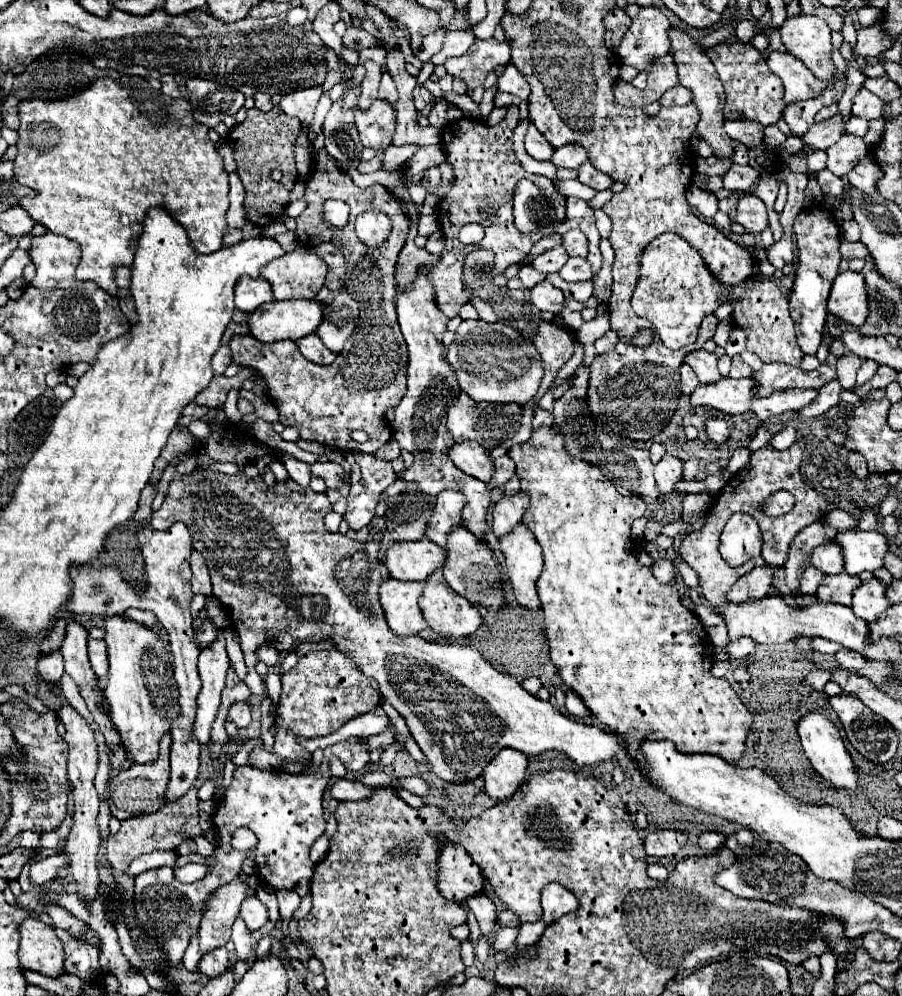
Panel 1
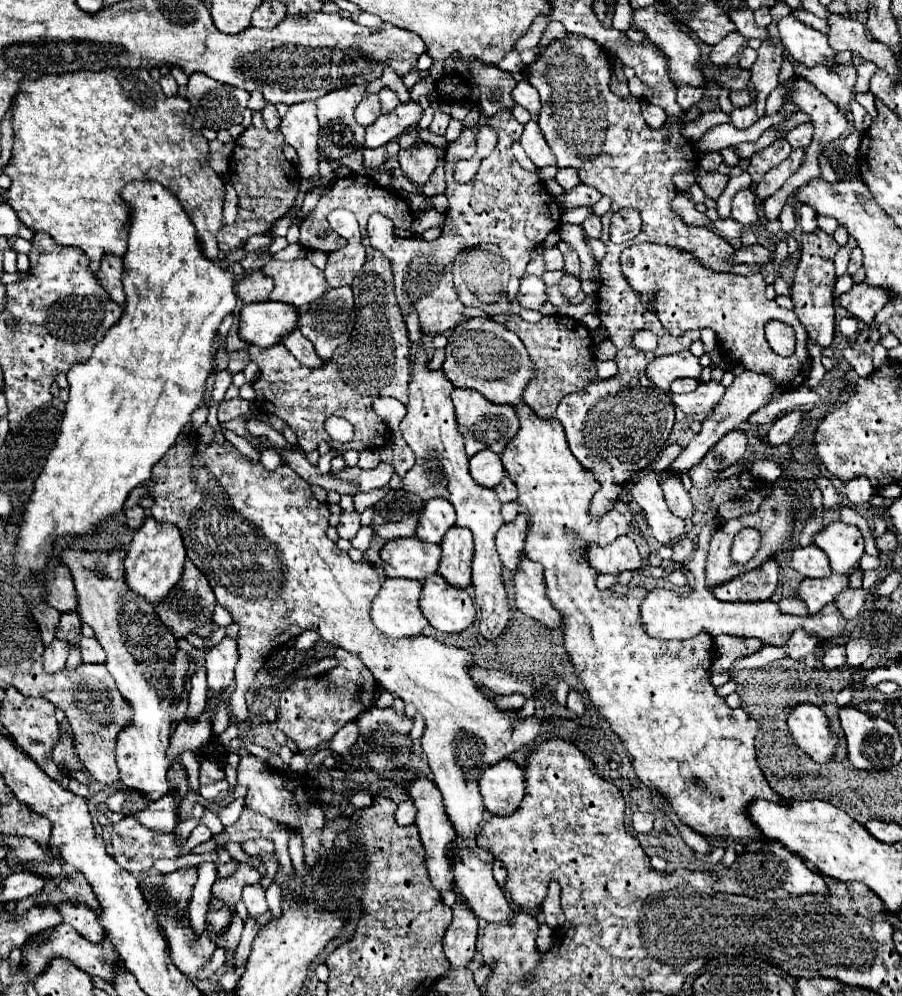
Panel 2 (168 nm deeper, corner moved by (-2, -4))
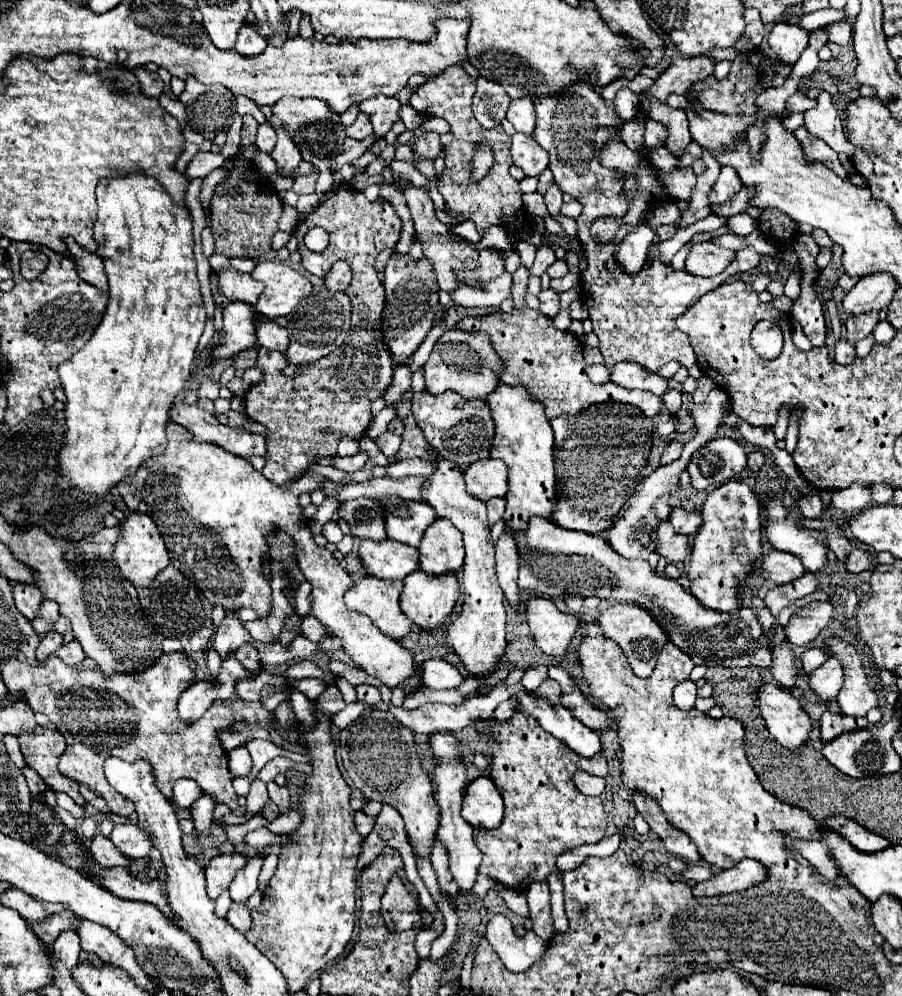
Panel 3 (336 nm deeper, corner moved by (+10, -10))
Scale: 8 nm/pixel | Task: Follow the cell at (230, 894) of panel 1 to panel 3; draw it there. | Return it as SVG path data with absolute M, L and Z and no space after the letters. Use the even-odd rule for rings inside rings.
M237 850L233 854L219 854L207 864L207 868L205 868L207 896L211 900L217 900L219 894L225 888L229 888L229 884L237 876L237 872L245 866L245 856L247 856L247 852Z

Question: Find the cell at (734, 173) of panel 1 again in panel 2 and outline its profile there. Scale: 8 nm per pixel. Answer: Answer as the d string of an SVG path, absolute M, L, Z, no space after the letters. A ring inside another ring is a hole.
M695 168L695 176L697 176L697 184L701 186L701 190L705 192L707 198L717 200L721 196L721 192L727 186L727 176L719 174L719 172L707 172L703 168Z

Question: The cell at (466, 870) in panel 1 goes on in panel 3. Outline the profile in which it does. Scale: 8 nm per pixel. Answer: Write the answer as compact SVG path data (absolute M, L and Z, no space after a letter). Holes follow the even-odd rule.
M365 710L353 724L341 730L339 756L351 782L367 800L391 804L403 816L415 858L429 860L439 828L439 806L433 800L435 790L431 778L419 764L413 734L403 728L391 712Z

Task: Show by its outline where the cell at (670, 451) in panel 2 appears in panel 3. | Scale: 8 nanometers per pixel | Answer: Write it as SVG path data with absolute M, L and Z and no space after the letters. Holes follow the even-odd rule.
M671 441L667 446L665 447L661 462L663 465L670 464L671 462L674 462L675 460L679 459L681 456L681 452L683 450L683 444L678 441Z

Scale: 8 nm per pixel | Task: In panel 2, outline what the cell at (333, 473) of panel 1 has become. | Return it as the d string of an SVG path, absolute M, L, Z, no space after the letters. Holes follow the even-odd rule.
M381 462L373 470L361 470L361 468L355 466L355 468L347 468L343 472L335 472L335 476L341 478L341 480L355 480L355 482L359 482L361 492L387 486L387 482L391 480L393 474L395 474L395 468L389 462Z

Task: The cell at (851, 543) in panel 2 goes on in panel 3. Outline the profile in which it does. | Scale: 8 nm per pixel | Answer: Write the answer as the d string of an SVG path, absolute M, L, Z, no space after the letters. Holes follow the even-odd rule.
M767 498L767 538L773 548L789 552L801 558L807 572L819 572L827 566L827 538L821 530L805 528L795 520L779 502L779 498Z

